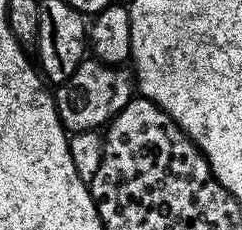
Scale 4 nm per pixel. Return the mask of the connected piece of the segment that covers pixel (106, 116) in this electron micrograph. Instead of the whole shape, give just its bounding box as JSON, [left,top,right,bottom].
[52,58,136,133]

